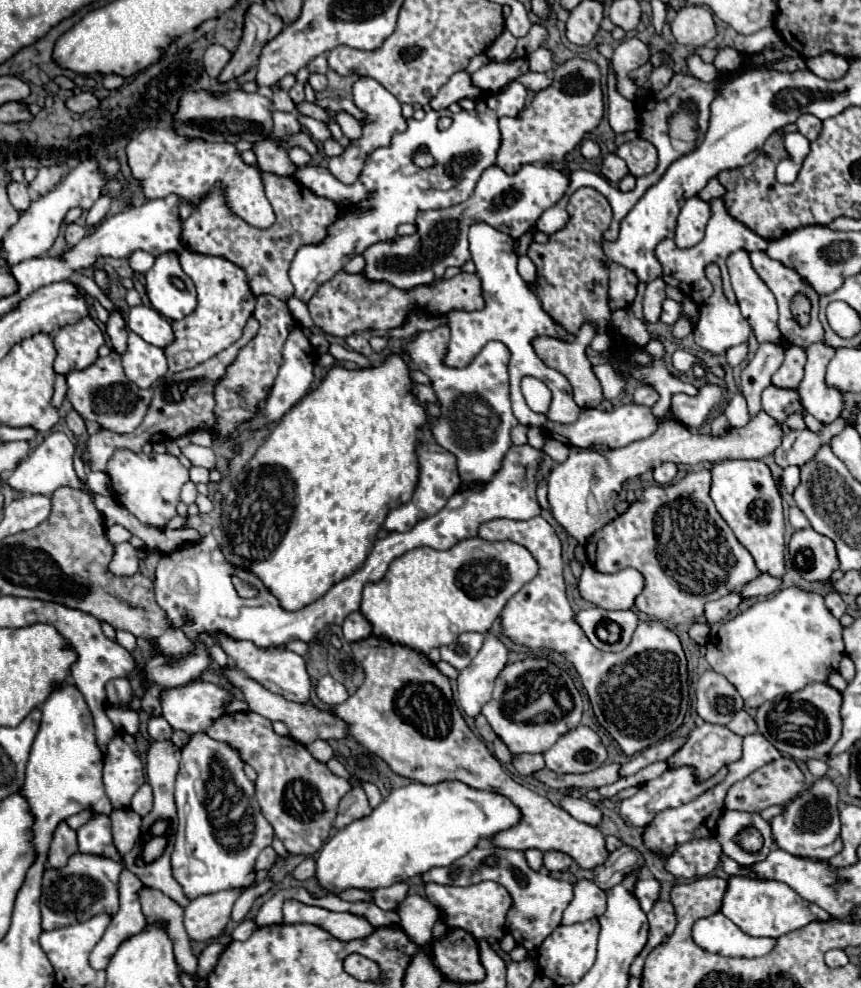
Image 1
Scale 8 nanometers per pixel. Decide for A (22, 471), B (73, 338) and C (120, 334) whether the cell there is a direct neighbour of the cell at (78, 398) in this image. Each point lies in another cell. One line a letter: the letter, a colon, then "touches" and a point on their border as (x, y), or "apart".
A: apart
B: touches (83, 368)
C: touches (115, 350)

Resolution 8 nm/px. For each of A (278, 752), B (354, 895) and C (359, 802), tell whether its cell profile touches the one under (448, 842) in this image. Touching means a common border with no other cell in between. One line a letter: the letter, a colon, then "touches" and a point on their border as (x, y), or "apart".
A: touches (326, 841)
B: touches (352, 887)
C: touches (353, 820)

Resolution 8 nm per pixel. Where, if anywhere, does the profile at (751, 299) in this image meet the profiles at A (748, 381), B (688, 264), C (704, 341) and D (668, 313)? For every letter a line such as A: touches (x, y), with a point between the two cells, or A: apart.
A: touches (772, 341)
B: touches (729, 271)
C: touches (744, 317)
D: apart

